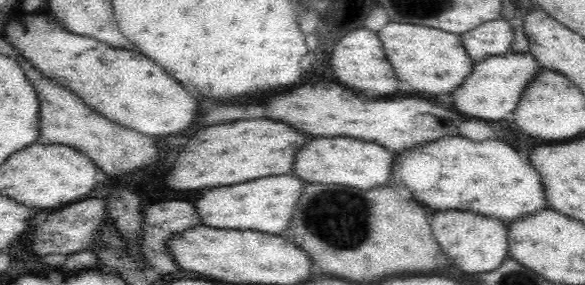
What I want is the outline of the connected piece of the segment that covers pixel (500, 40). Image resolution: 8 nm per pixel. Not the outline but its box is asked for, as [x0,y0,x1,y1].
[460,16,514,63]

